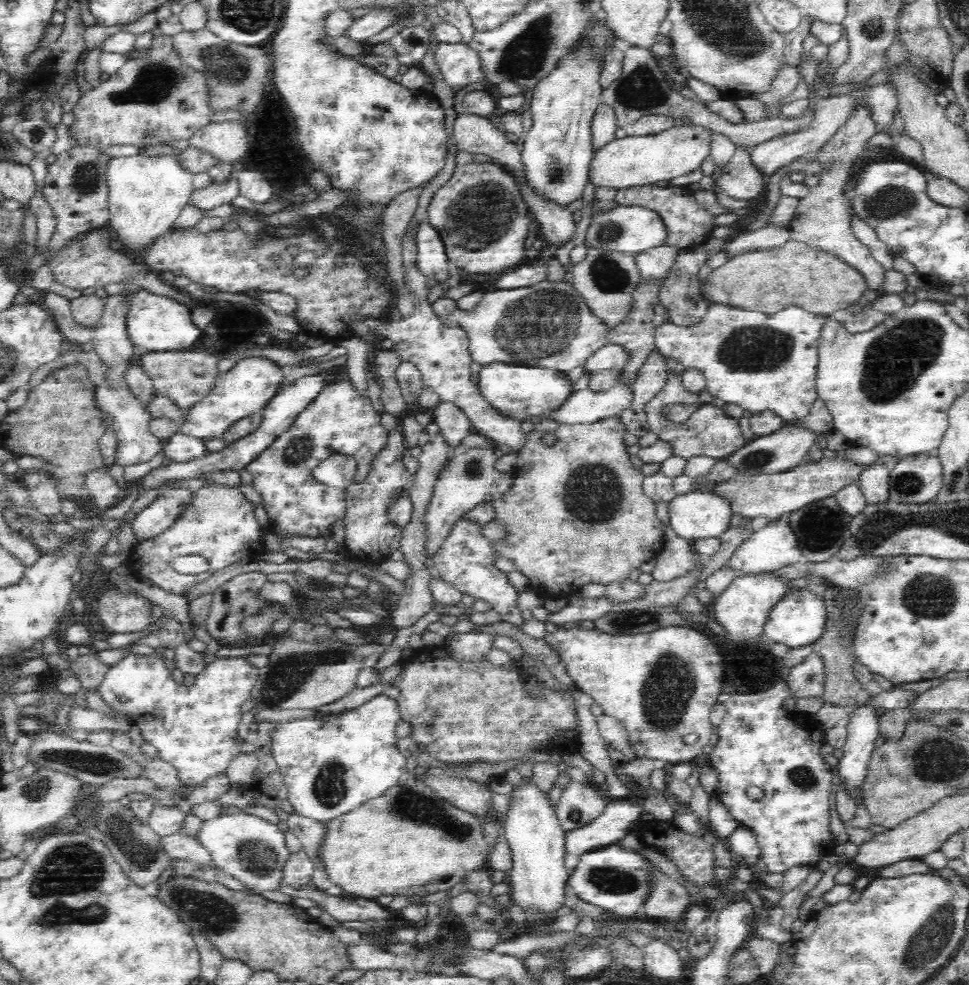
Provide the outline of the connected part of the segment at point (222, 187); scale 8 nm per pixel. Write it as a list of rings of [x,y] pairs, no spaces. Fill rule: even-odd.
[[[231,177],[222,184],[210,184],[203,189],[193,189],[189,204],[200,210],[212,210],[216,206],[231,203],[239,195],[238,181]]]

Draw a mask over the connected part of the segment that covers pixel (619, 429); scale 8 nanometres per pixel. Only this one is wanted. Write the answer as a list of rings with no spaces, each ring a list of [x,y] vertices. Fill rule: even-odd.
[[[610,417],[600,420],[600,422],[593,422],[592,424],[558,424],[550,418],[543,418],[540,422],[534,424],[533,430],[526,436],[525,445],[518,451],[518,460],[514,472],[514,484],[512,488],[499,500],[493,500],[494,507],[494,521],[500,523],[508,536],[504,540],[493,542],[492,546],[497,556],[508,558],[514,563],[515,570],[522,572],[528,578],[529,588],[536,594],[550,594],[550,596],[558,596],[558,594],[568,594],[580,590],[584,584],[610,584],[614,581],[620,581],[628,578],[628,574],[634,569],[638,569],[642,562],[656,559],[662,552],[663,546],[663,524],[659,521],[656,514],[656,502],[650,500],[645,496],[643,490],[644,476],[640,470],[634,468],[630,462],[630,455],[626,451],[624,442],[624,435],[627,432],[626,426],[622,424],[619,417]],[[546,435],[555,436],[555,443],[553,445],[546,445],[542,438]],[[592,516],[604,522],[596,522],[594,520],[594,532],[588,532],[588,522],[592,522]]]

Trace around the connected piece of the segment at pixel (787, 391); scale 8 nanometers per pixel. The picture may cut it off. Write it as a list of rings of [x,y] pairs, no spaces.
[[[710,303],[702,320],[694,326],[680,328],[670,322],[655,327],[655,348],[662,356],[672,358],[686,369],[696,369],[705,380],[705,390],[728,404],[736,404],[751,414],[771,410],[786,422],[796,422],[806,416],[812,403],[818,398],[816,390],[819,338],[826,320],[839,322],[852,334],[872,330],[889,317],[888,313],[864,308],[863,312],[850,314],[848,310],[833,312],[830,316],[810,314],[798,306],[784,310],[784,320],[762,320],[764,314],[730,307],[727,304]]]

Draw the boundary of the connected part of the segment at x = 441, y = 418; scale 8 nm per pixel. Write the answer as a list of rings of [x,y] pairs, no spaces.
[[[440,401],[435,407],[432,421],[438,424],[439,433],[449,447],[456,448],[466,436],[474,433],[468,417],[454,404]]]

